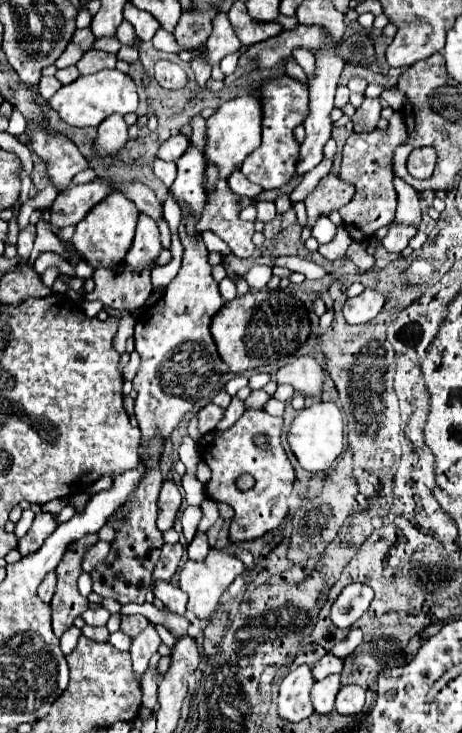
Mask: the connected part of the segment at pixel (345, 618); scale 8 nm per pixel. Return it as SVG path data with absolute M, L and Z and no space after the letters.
M365 583L347 585L331 607L331 621L337 627L351 627L367 611L371 599L373 589L369 589L369 585Z

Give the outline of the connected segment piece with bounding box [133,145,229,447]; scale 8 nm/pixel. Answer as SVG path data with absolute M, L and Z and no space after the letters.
M193 145L187 153L175 161L177 179L171 185L171 193L181 207L179 237L183 243L183 263L177 277L169 283L163 297L141 311L135 325L135 351L141 355L133 389L139 393L135 399L135 419L141 429L141 443L147 447L155 437L163 443L171 431L183 421L193 405L203 397L213 397L221 389L221 377L229 371L217 353L217 345L211 337L211 321L215 313L225 305L219 293L219 285L211 275L209 251L197 231L197 223L205 209L205 155Z

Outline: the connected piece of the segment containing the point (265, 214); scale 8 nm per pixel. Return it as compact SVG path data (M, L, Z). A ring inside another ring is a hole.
M261 201L257 203L257 221L273 221L275 219L275 203Z

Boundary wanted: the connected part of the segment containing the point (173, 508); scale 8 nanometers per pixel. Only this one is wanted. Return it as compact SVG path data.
M163 481L163 487L161 487L161 495L159 495L157 505L159 505L157 527L161 531L167 531L167 529L173 527L175 517L177 517L177 511L181 507L181 493L175 487L173 481Z

